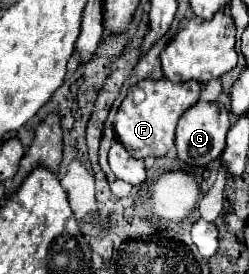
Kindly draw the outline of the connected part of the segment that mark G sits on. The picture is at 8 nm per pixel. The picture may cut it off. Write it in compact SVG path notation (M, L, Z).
M198 100L186 114L182 114L178 128L176 128L176 148L178 148L178 158L186 164L194 166L204 166L210 160L216 160L226 142L226 134L230 130L230 112L220 104L220 102L204 102Z

